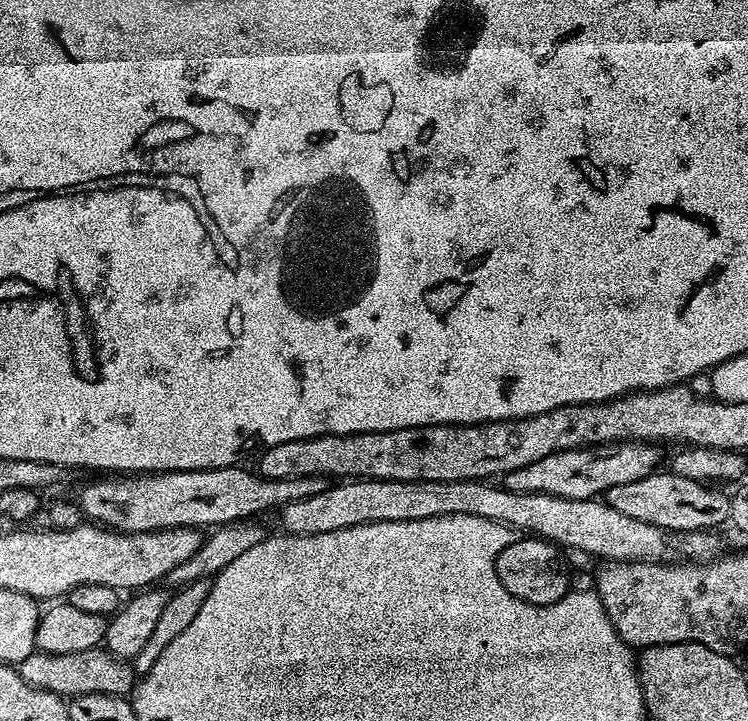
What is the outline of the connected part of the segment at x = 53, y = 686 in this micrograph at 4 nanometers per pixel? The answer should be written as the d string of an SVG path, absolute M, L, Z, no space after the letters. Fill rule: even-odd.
M103 647L82 650L78 654L46 654L33 650L18 666L20 677L30 686L65 698L82 694L108 694L127 697L134 687L134 669Z

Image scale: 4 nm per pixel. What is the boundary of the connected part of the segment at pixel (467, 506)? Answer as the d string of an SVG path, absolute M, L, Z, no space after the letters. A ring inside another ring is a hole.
M345 480L336 482L322 494L310 494L310 498L295 500L279 509L280 524L285 533L293 536L309 536L310 534L330 534L330 530L346 530L350 526L362 526L374 522L418 522L422 518L438 518L439 516L453 516L454 514L470 514L474 518L490 518L498 522L505 529L517 528L517 533L527 534L532 538L549 541L561 549L573 547L581 549L586 554L599 558L604 562L614 560L659 560L667 561L668 547L677 552L677 557L688 562L707 562L721 551L717 533L705 530L695 534L681 532L669 535L664 529L638 522L638 518L629 518L626 514L618 514L614 506L600 498L590 500L571 500L548 496L545 492L515 492L506 490L502 486L491 488L491 483L483 480L447 480L446 482L430 482L429 480L415 480L414 482L398 482L397 480Z

